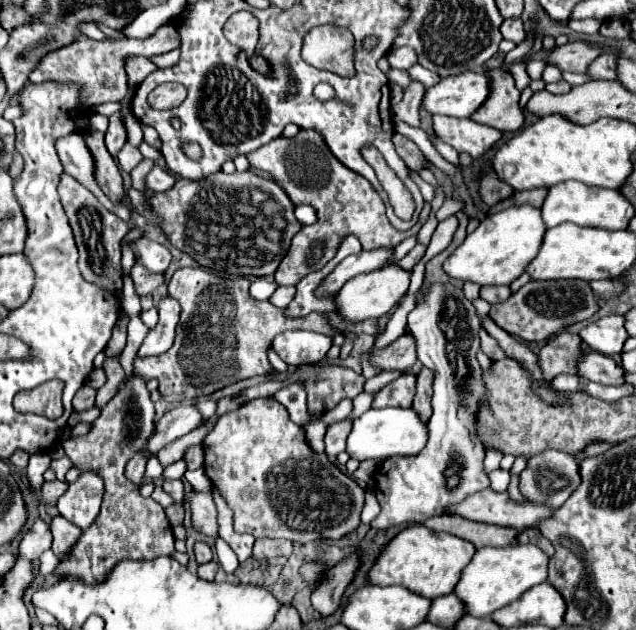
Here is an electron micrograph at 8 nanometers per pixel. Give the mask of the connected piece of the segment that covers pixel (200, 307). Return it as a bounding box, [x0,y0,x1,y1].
[133,267,331,403]

